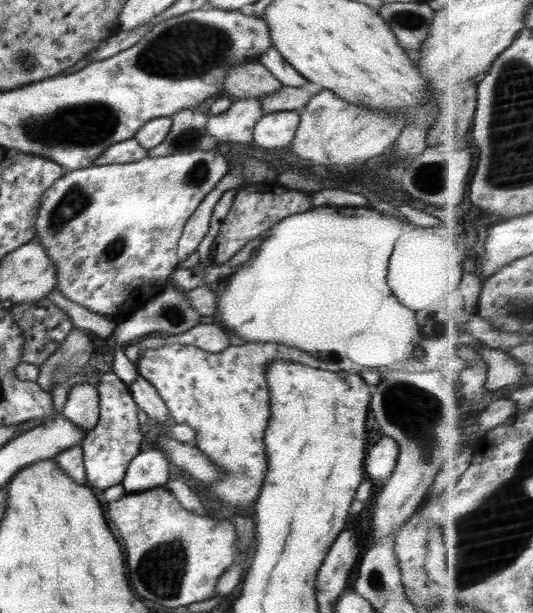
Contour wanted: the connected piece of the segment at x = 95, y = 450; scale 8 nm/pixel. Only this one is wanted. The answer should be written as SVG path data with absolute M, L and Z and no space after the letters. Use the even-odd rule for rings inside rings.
M114 372L102 374L95 388L100 400L98 424L84 435L80 445L84 450L86 485L106 490L121 484L130 461L141 451L143 433L137 420L139 406L134 402L130 389Z

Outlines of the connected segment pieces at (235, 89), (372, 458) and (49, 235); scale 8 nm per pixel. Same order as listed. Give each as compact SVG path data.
M258 60L232 65L222 81L222 90L240 99L260 99L284 87Z
M381 435L372 448L366 451L366 478L384 484L396 466L398 455L398 443L393 438Z
M217 149L212 151L196 150L187 154L176 154L169 156L158 156L144 158L139 162L108 164L103 166L87 167L84 169L74 170L64 174L54 184L50 185L46 192L41 195L39 203L38 215L36 215L36 237L33 238L38 244L42 244L42 248L46 250L48 258L54 262L55 274L57 275L58 286L64 298L88 308L92 312L100 315L108 315L112 319L120 320L130 314L137 306L146 303L148 299L154 297L161 287L170 282L170 277L178 268L177 248L178 241L182 236L182 229L190 219L201 201L214 189L214 185L229 172L227 161L219 153Z

